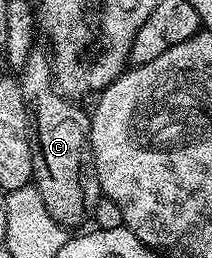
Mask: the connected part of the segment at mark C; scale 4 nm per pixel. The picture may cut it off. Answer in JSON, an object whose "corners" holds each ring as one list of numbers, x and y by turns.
{"corners":[[43,46,33,47,30,57,26,57,26,65,19,72,18,82,22,101,26,105,28,125,32,129,32,178,38,193,42,193,42,205,46,205,50,217,58,221,65,229,80,229,89,222,94,205,101,199,100,186,96,173,92,169,92,146,88,144,90,125,89,112,79,107,79,102,61,93,52,74,52,61,49,52]]}

